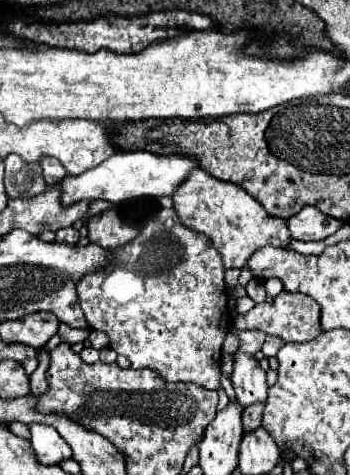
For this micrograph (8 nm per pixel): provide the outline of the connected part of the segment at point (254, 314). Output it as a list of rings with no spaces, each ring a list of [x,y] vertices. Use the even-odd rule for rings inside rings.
[[[282,291],[272,301],[264,301],[264,303],[254,305],[248,313],[238,315],[234,319],[234,323],[238,329],[258,329],[258,331],[264,331],[266,335],[280,337],[284,343],[306,343],[306,341],[316,339],[322,333],[320,305],[308,295],[290,293],[290,291]]]

